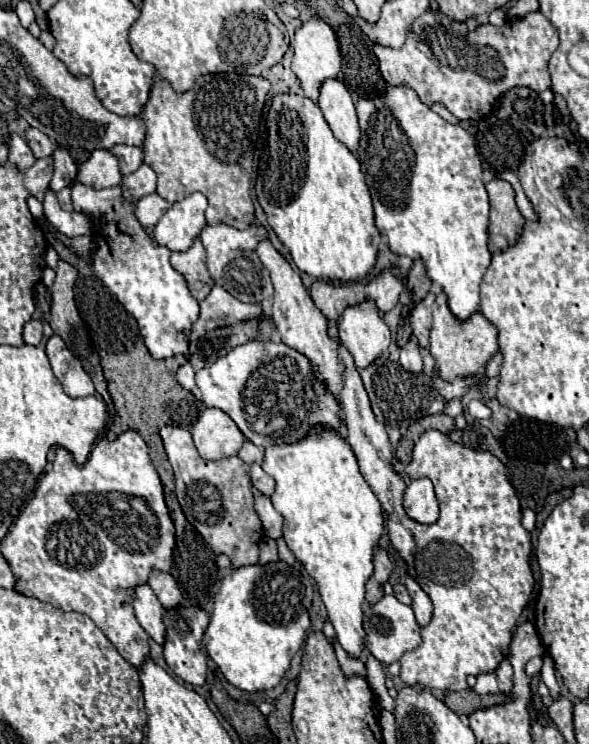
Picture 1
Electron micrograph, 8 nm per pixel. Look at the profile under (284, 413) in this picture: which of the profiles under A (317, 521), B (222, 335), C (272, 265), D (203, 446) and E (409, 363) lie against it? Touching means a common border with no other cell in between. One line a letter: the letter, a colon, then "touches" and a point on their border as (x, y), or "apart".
A: touches (303, 435)
B: touches (215, 360)
C: touches (312, 369)
D: touches (230, 417)
E: apart

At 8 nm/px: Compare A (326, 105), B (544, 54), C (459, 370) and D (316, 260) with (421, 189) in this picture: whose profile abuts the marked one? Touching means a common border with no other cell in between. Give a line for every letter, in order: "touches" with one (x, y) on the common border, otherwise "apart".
A: touches (358, 124)
B: touches (412, 89)
C: touches (451, 311)
D: touches (369, 194)

